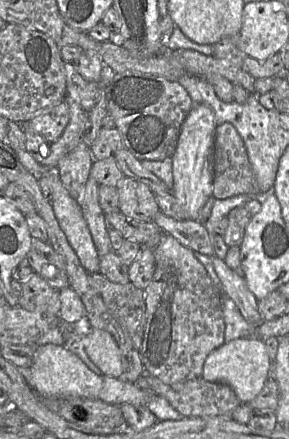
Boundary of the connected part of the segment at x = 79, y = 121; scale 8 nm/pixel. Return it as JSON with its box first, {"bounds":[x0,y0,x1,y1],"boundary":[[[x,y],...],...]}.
{"bounds":[40,96,88,168],"boundary":[[[65,96],[69,108],[69,122],[60,138],[50,144],[50,153],[40,164],[45,168],[56,167],[62,157],[72,151],[83,140],[87,129],[88,112],[70,96]]]}

